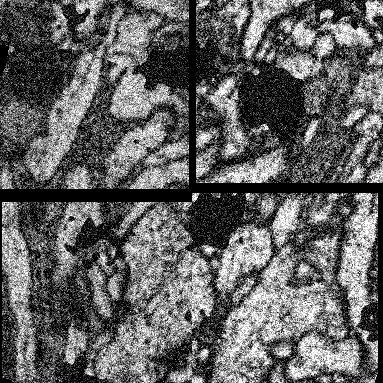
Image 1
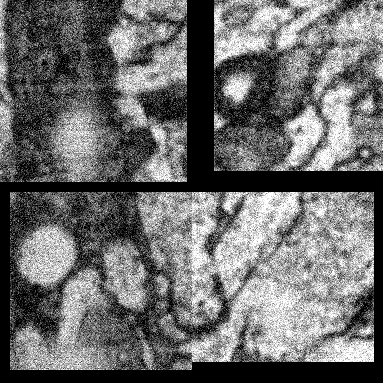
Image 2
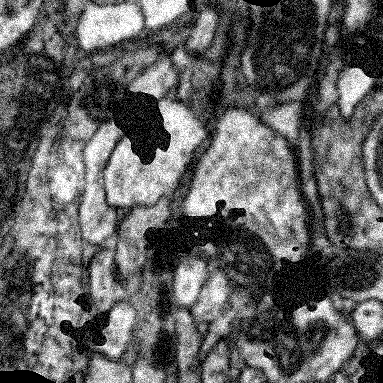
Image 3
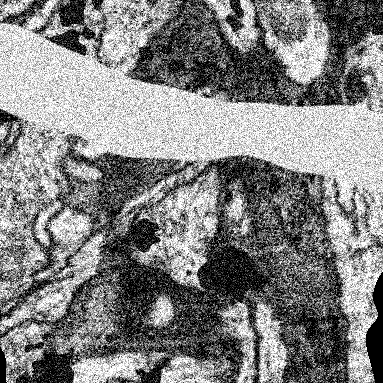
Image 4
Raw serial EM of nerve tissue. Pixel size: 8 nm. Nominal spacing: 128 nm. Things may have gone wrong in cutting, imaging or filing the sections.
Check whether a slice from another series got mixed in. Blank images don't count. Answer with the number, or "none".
3

